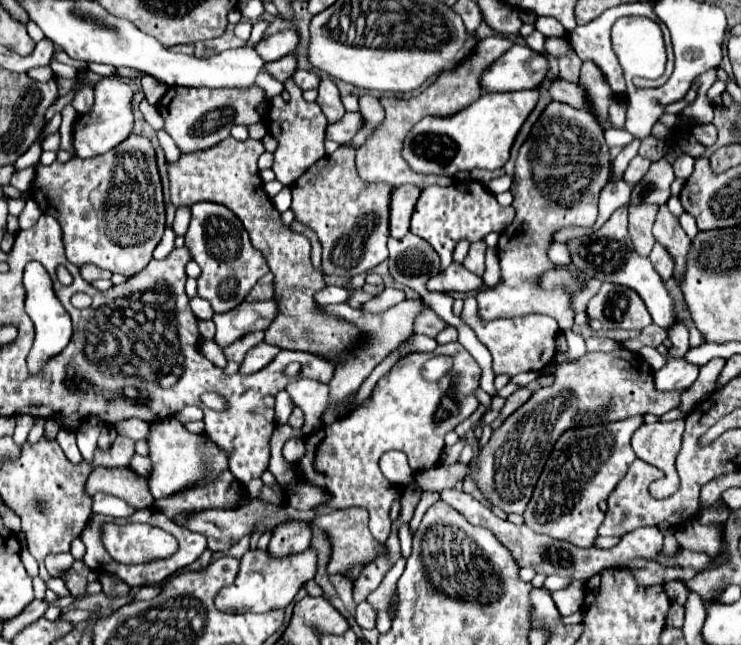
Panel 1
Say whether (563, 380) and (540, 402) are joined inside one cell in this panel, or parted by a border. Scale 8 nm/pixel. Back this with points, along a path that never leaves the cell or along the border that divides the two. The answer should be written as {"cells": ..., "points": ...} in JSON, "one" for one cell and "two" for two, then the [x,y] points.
{"cells":"one","points":[[544,395]]}

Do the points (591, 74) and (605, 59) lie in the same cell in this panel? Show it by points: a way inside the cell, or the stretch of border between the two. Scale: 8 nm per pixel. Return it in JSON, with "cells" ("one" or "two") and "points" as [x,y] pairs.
{"cells":"two","points":[[583,61],[591,60],[602,69],[617,97]]}

